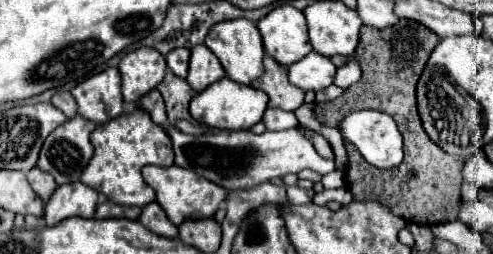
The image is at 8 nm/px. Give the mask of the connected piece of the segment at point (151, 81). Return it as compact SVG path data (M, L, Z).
M138 48L120 60L118 70L122 76L124 102L134 104L162 82L166 74L166 58L154 48Z

